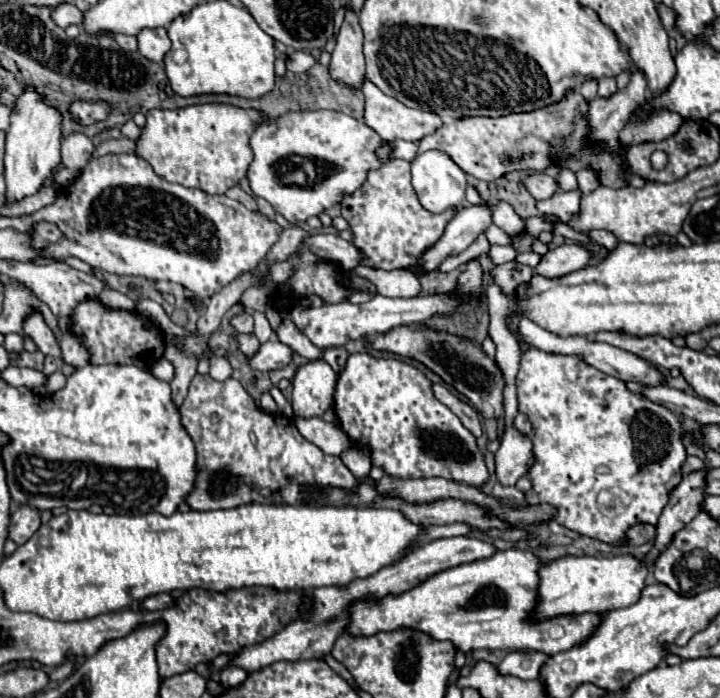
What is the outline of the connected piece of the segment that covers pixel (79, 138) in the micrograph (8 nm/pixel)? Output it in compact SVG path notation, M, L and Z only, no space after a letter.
M72 132L72 134L64 136L64 140L62 140L62 162L66 164L66 170L58 172L56 182L64 184L64 186L74 182L74 178L80 174L80 170L88 164L92 152L94 152L94 144L86 134Z

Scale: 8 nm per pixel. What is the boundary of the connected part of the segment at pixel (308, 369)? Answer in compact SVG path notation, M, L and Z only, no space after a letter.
M324 360L298 368L292 380L292 410L296 418L322 416L334 406L334 380L338 374Z

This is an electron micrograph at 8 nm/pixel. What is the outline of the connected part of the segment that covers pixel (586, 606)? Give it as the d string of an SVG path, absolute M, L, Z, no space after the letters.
M620 554L612 558L564 556L542 566L538 574L540 574L540 588L534 618L546 620L562 614L582 614L582 612L606 614L614 608L626 608L638 602L638 596L646 586L648 566L644 560L632 554Z

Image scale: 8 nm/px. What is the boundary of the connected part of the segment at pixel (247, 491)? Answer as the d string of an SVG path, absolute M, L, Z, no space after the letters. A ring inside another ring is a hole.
M196 374L180 408L182 424L196 444L198 478L186 504L192 510L236 508L242 504L302 504L308 500L304 488L332 486L354 490L358 480L338 456L324 454L308 442L292 418L264 414L254 398L234 378L224 382L208 374ZM212 416L218 416L216 422Z

